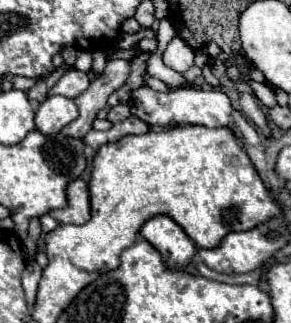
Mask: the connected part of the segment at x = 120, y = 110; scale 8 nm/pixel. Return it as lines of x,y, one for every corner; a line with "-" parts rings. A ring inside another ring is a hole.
117,104
117,106
113,106
111,110
109,110
109,114
107,114
107,120
109,122
123,122
127,116
131,116
131,110
129,110
129,106
127,104

